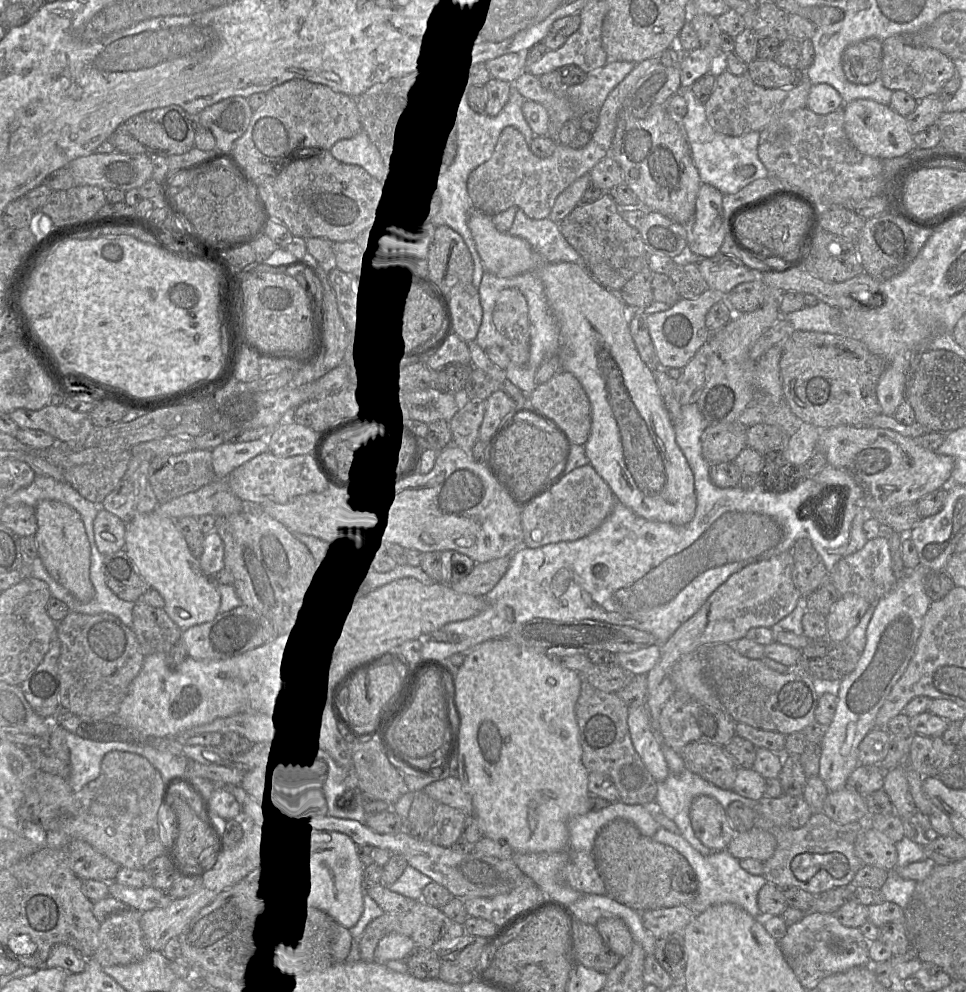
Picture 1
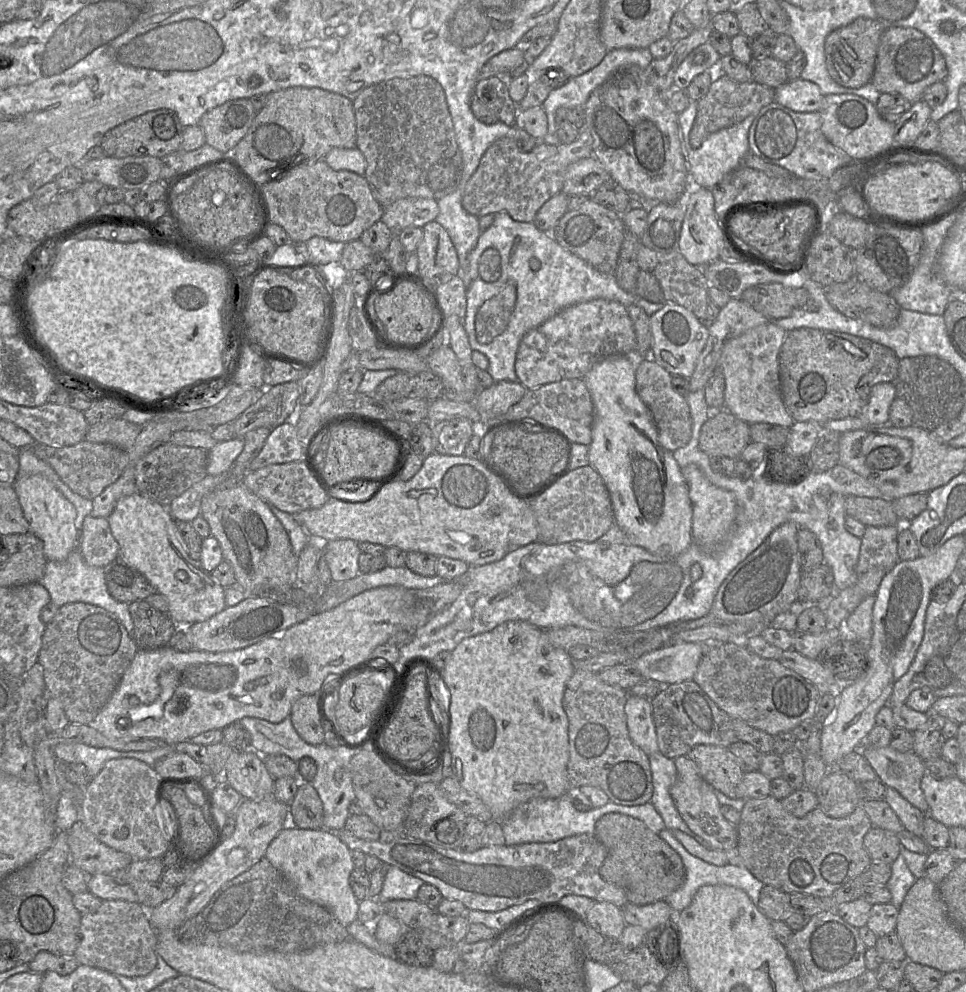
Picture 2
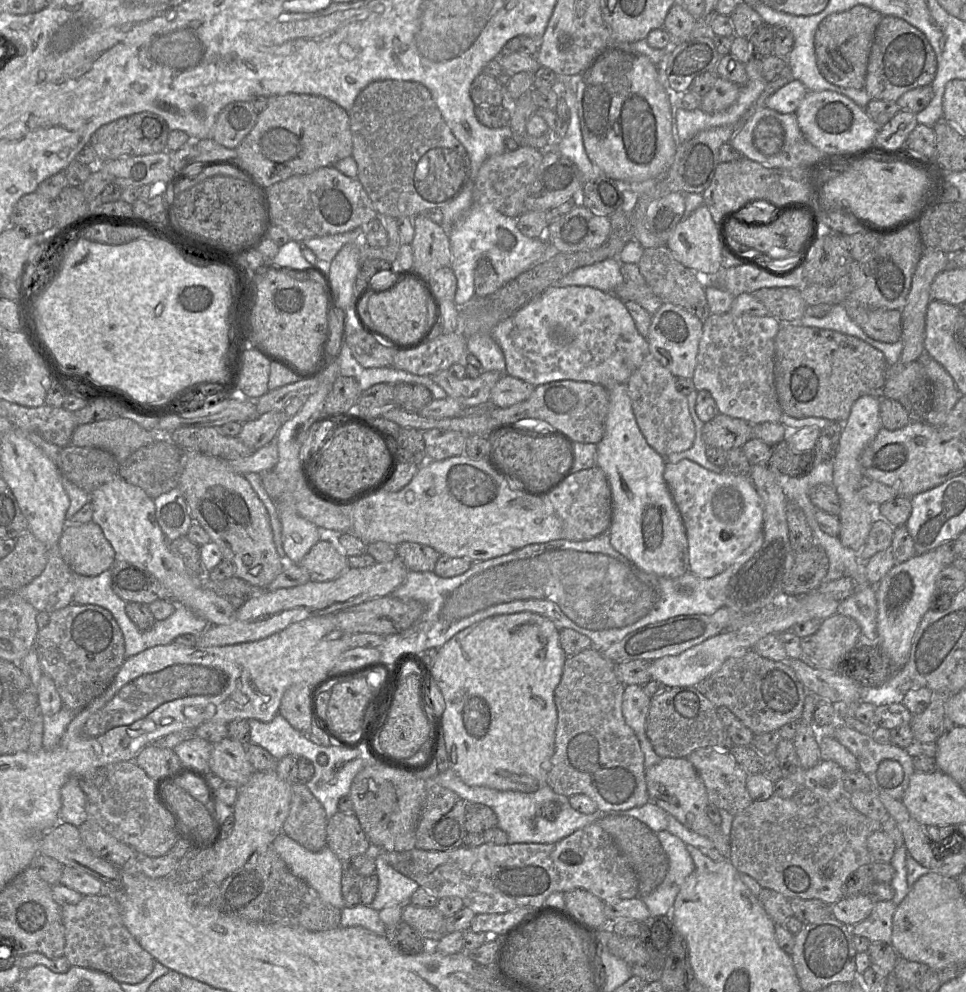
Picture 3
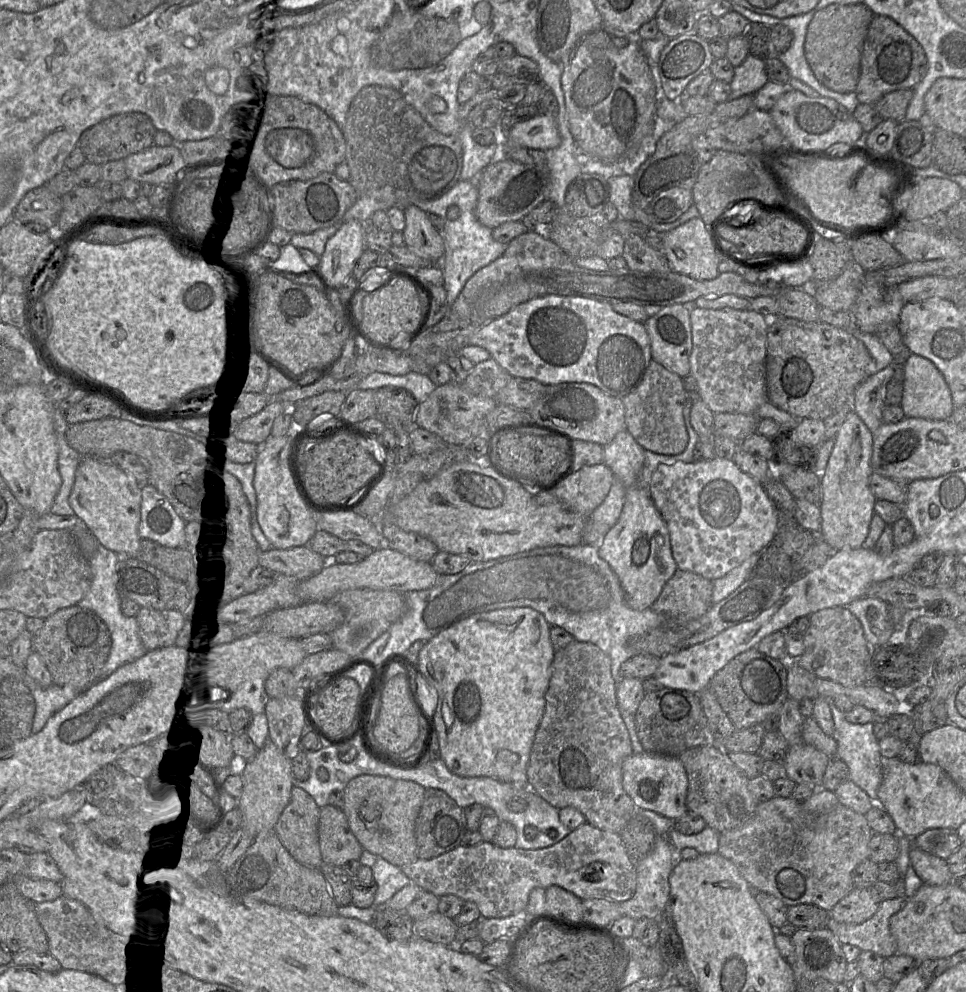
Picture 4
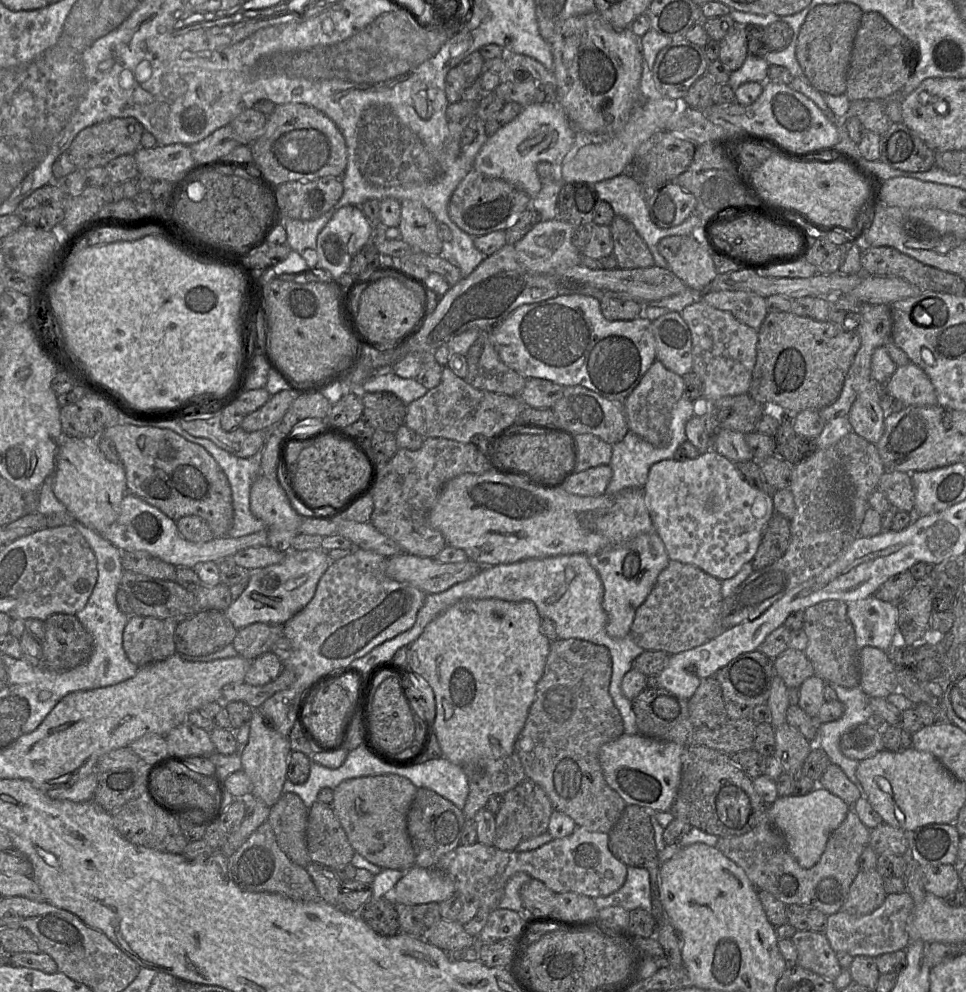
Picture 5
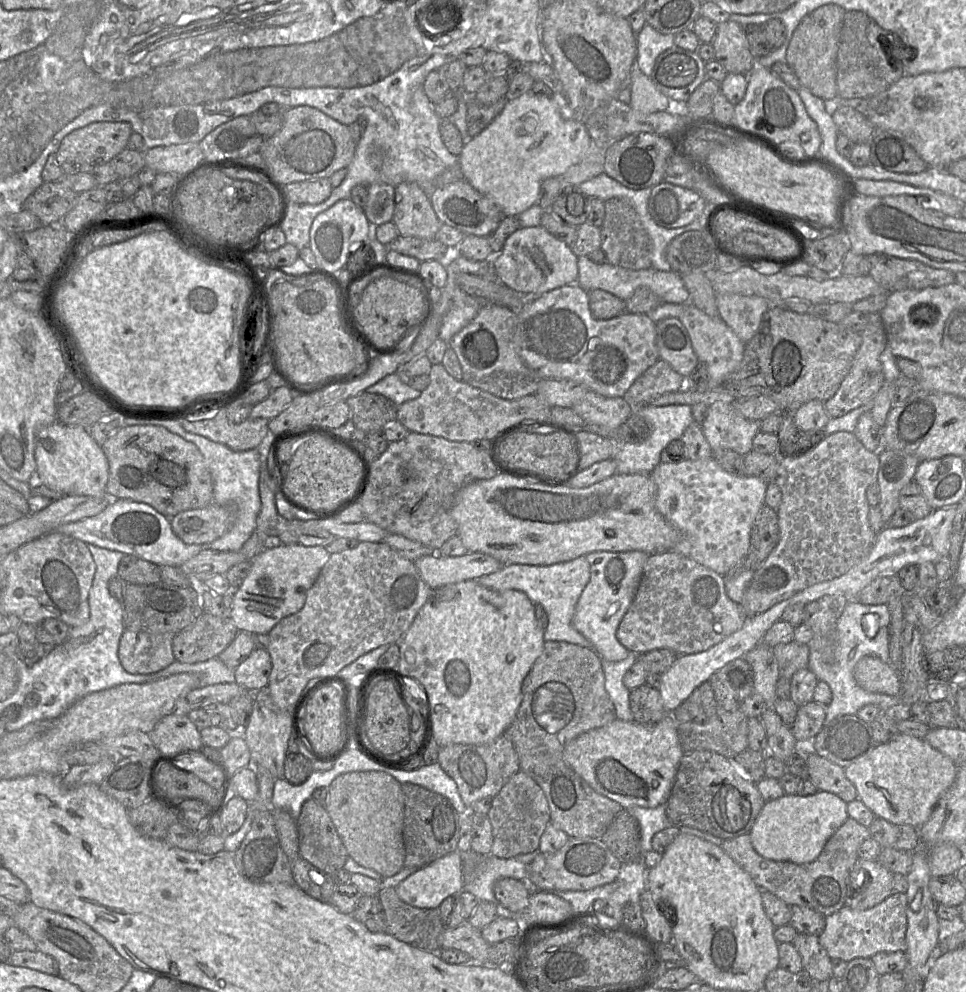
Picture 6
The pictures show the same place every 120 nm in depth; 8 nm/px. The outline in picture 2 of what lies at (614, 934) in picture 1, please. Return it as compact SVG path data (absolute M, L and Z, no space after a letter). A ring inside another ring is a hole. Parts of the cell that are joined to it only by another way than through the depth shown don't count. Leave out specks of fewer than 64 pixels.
M595 901L583 919L601 934L616 940L627 925L622 907L606 901Z

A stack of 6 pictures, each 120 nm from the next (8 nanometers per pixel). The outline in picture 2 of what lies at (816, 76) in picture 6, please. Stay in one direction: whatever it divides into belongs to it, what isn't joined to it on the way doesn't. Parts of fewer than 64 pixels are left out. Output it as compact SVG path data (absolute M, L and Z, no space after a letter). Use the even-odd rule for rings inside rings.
M865 17L833 30L825 40L826 67L830 77L839 85L860 88L871 82L874 74L880 38L885 31L882 23Z

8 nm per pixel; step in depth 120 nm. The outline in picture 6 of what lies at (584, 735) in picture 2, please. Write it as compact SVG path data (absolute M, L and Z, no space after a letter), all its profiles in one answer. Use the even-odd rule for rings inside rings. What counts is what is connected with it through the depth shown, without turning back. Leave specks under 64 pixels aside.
M545 642L541 655L523 681L521 704L504 734L514 745L520 770L533 778L543 790L550 808L550 823L569 837L600 839L622 810L618 802L596 792L563 759L563 750L569 741L615 719L615 707L605 689L602 658L597 651L593 647L585 648L567 642Z

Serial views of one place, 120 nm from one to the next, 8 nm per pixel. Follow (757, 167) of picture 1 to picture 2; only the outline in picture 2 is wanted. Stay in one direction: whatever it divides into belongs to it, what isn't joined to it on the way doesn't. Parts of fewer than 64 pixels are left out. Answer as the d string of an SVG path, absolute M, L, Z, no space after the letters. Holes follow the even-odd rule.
M691 100L688 107L678 114L679 138L682 153L686 160L689 172L691 188L703 187L712 189L730 172L743 165L744 157L750 152L748 133L755 119L755 115L746 117L740 123L728 128L723 128L710 134L699 148L693 148L690 144L690 132L698 112L698 102Z

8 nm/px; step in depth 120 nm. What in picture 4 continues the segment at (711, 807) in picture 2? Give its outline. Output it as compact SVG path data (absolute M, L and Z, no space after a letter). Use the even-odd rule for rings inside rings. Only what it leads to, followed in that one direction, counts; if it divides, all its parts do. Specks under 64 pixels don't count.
M647 751L634 752L623 761L622 783L637 809L649 809L673 821L688 814L688 777L683 763L677 756Z

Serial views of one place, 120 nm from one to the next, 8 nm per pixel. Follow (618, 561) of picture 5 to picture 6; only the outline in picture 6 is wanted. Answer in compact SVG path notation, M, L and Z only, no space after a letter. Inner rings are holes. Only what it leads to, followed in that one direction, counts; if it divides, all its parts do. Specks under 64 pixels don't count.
M640 551L592 552L585 557L590 566L590 579L575 607L572 625L592 644L602 659L609 662L622 661L628 657L629 651L617 640L616 631L634 599L642 577L643 566L649 555Z

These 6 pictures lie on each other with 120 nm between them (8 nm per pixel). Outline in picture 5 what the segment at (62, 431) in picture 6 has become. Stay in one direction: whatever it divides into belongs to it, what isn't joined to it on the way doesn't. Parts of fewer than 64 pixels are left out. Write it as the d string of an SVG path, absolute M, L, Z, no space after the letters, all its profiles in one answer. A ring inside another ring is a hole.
M62 436L61 446L56 451L53 492L75 521L79 521L86 528L103 534L116 521L122 499L127 494L125 471L121 464L108 461L98 449L94 440Z

